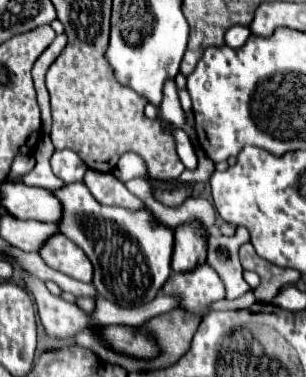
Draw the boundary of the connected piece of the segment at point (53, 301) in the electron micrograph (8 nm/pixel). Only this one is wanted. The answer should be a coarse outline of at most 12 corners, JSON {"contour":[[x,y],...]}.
{"contour":[[22,270],[38,316],[50,336],[70,338],[90,322],[78,306],[52,296]]}

